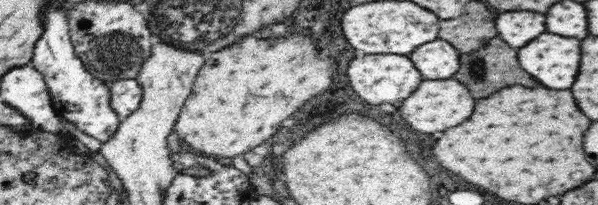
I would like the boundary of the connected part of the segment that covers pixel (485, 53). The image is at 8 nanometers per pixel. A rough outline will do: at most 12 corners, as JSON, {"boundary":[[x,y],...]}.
{"boundary":[[494,37],[460,54],[462,81],[474,99],[520,83],[538,87],[516,51]]}

